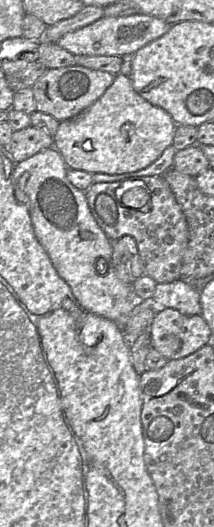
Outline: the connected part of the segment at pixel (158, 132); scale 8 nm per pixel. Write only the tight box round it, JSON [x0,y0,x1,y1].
[54,74,177,175]

